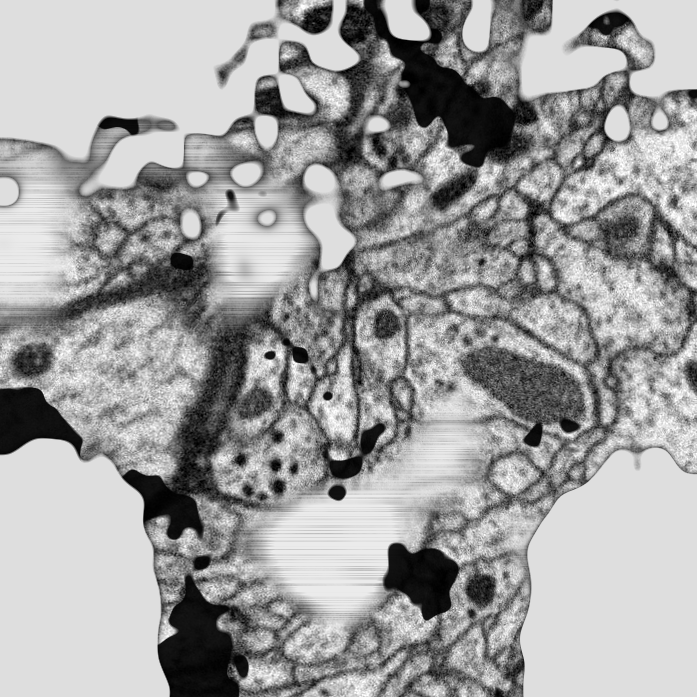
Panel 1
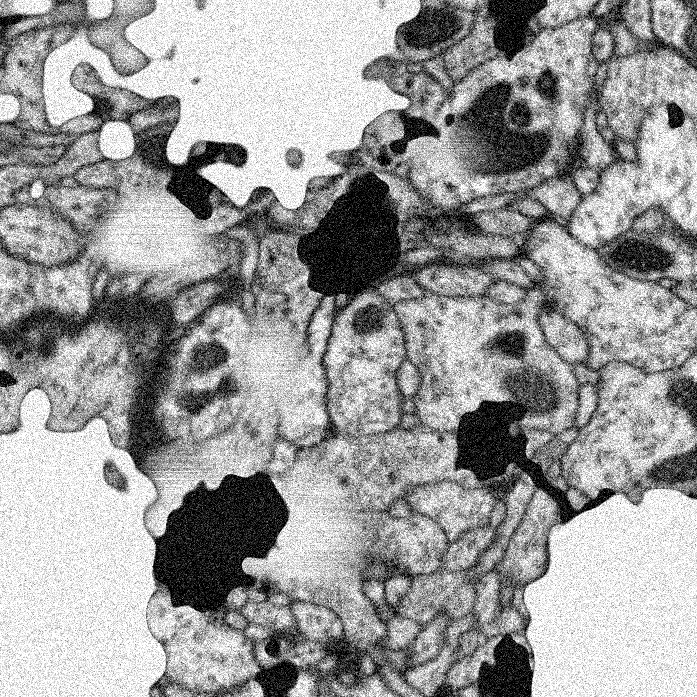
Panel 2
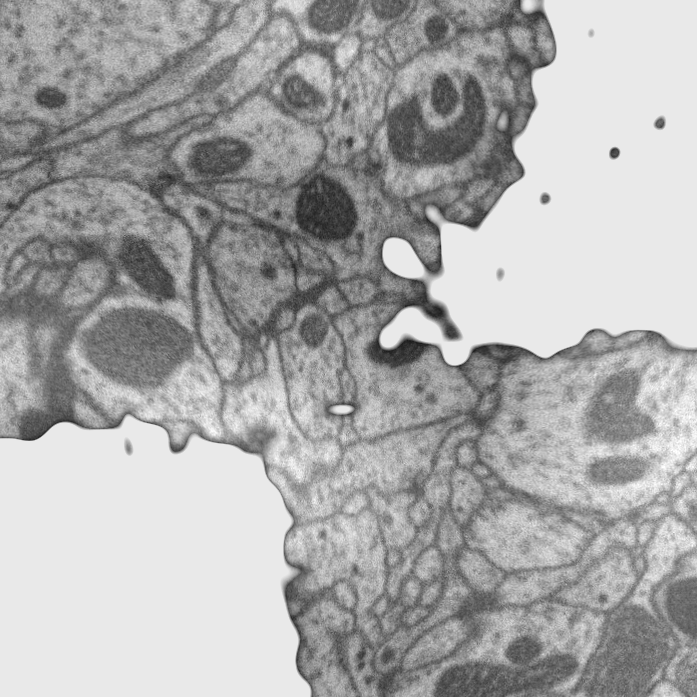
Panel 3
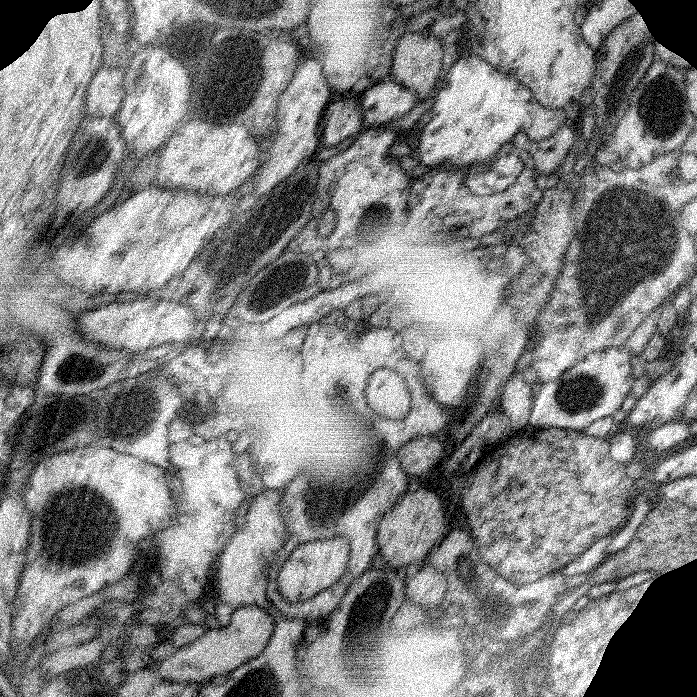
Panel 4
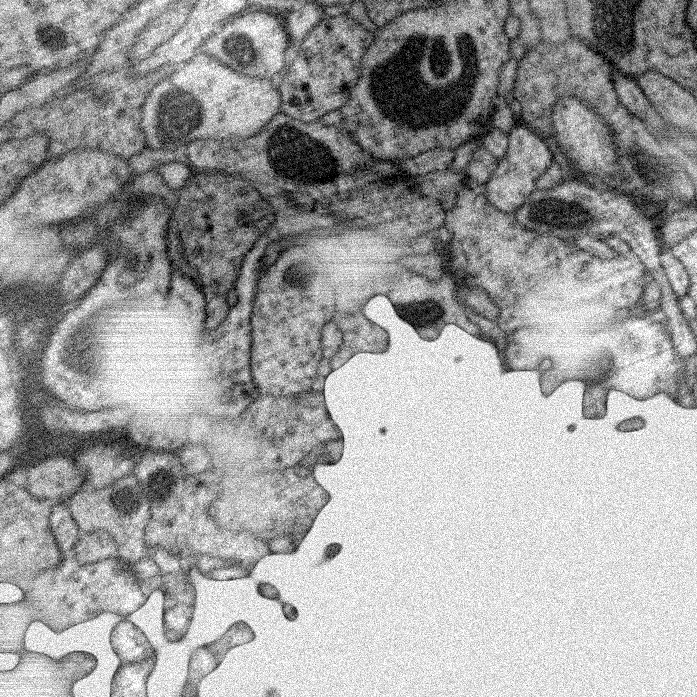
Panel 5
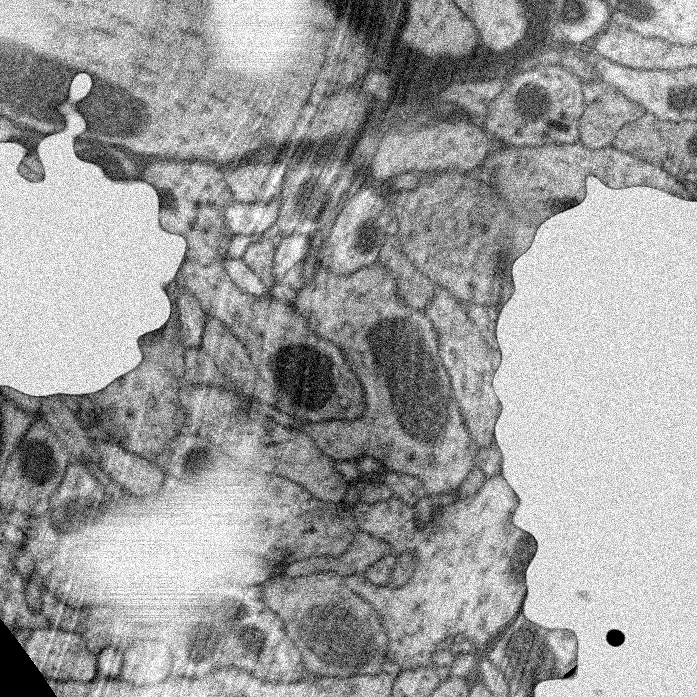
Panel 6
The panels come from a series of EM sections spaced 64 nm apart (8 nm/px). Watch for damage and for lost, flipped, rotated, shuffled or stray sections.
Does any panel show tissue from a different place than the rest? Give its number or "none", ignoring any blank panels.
4

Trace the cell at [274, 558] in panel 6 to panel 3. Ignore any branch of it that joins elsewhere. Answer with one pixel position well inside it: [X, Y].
[468, 491]

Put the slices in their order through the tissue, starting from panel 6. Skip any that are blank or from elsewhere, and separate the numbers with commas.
6, 1, 2, 5, 3

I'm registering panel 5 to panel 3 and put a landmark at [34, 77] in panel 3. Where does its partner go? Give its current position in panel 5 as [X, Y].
[43, 15]

